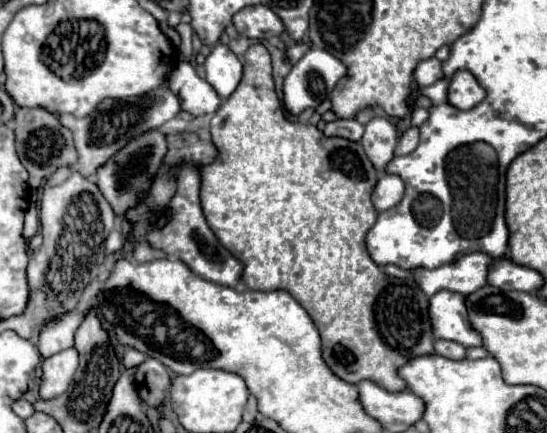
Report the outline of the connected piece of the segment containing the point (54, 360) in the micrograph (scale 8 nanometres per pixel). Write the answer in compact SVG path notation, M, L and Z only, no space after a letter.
M71 347L55 353L43 361L43 377L39 385L39 399L49 401L67 391L79 365L79 353Z

